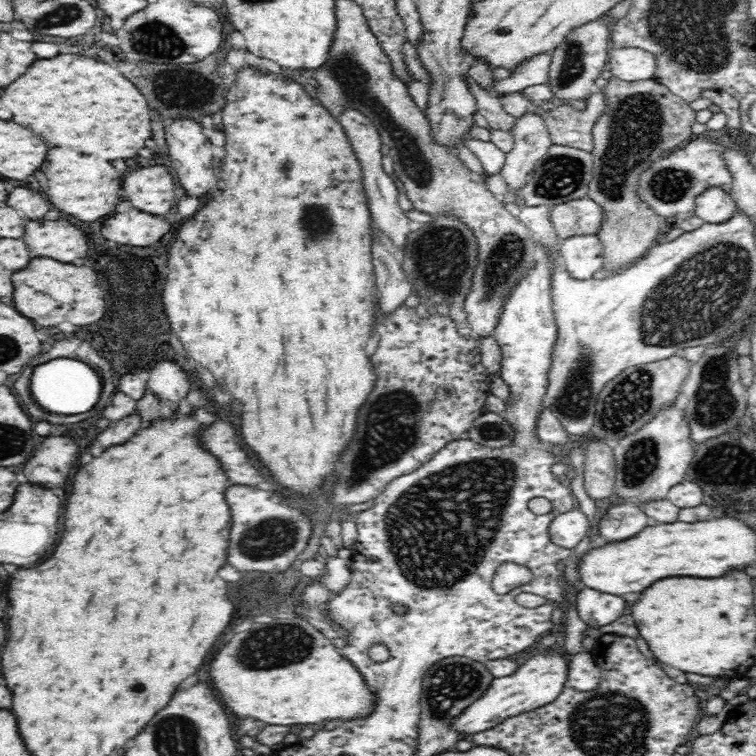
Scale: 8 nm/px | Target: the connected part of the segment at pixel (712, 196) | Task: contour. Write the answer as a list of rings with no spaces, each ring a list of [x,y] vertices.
[[[712,186],[696,196],[693,214],[705,222],[720,224],[733,216],[737,205],[728,191]]]

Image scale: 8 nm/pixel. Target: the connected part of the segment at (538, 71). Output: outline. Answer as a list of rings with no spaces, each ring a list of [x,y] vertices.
[[[549,53],[530,58],[526,64],[516,68],[508,79],[495,81],[495,94],[500,96],[504,93],[523,91],[533,84],[546,83],[551,62]]]

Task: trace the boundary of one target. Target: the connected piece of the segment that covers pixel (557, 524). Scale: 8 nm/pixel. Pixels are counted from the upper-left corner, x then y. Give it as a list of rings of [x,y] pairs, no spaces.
[[[577,506],[552,519],[549,526],[549,537],[552,544],[560,548],[571,549],[578,546],[587,530],[588,519]]]

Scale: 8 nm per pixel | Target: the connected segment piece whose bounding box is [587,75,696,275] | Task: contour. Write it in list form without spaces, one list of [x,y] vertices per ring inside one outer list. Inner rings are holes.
[[[608,75],[608,83],[603,89],[607,96],[606,110],[596,120],[592,130],[593,174],[587,197],[605,209],[605,222],[597,238],[604,253],[602,269],[609,275],[615,275],[618,270],[624,271],[644,257],[656,244],[654,239],[659,234],[660,217],[652,213],[648,205],[642,203],[636,195],[639,174],[646,170],[651,162],[665,157],[672,150],[695,138],[692,136],[690,126],[696,122],[696,112],[688,107],[688,101],[676,96],[668,87],[658,83],[655,78],[628,82]]]

